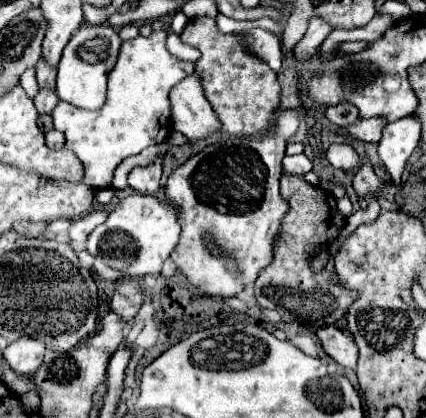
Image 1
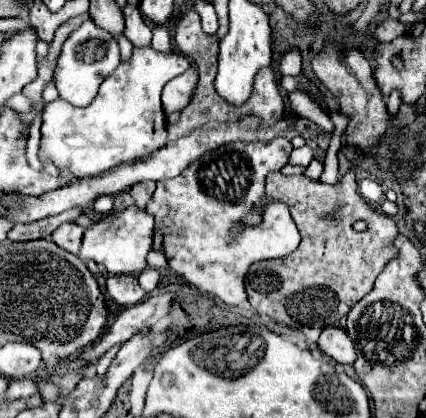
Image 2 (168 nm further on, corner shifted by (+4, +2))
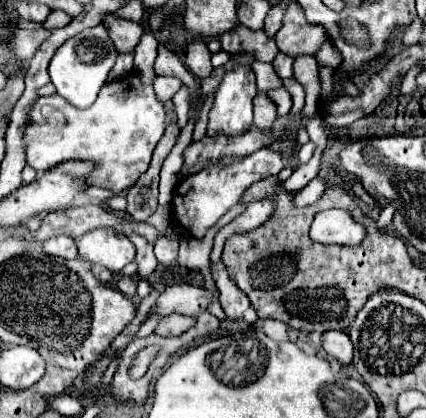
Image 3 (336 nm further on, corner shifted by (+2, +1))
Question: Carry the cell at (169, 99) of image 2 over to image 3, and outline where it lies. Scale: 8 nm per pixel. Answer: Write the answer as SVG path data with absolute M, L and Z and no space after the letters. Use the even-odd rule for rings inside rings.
M156 77L154 79L154 91L160 101L172 99L180 87L182 87L182 81L176 77Z

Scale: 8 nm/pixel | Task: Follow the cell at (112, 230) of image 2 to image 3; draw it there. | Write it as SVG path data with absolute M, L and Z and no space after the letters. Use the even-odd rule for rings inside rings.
M94 229L76 239L76 245L82 259L98 263L110 271L122 271L122 267L136 257L136 247L128 237L118 237L112 229Z

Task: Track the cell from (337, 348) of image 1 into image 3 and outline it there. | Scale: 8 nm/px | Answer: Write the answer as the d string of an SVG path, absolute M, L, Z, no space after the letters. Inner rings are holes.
M326 331L322 333L322 347L328 355L336 357L342 365L350 365L352 363L352 341L344 331Z

